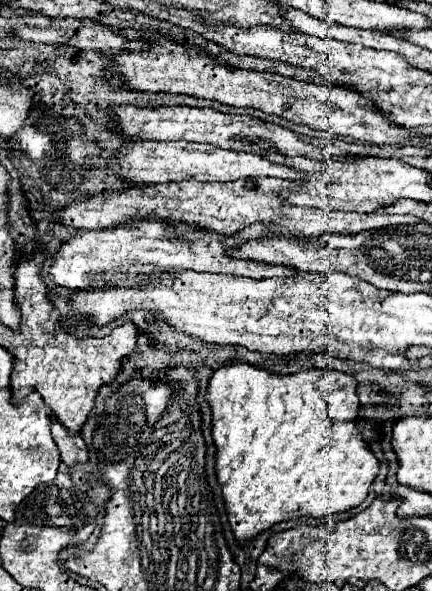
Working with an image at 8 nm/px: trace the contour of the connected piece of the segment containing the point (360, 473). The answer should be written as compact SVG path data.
M232 360L214 372L214 376L210 378L210 386L208 386L208 402L212 408L212 438L216 444L216 476L218 476L218 484L222 486L224 504L226 504L226 512L228 512L232 532L240 542L254 538L258 532L270 528L276 522L300 518L300 516L314 516L314 518L330 516L330 514L354 508L366 498L370 484L378 476L380 460L374 456L374 452L370 450L362 432L358 430L360 404L358 404L356 388L358 388L358 384L350 374L336 372L336 370L320 370L320 368L310 368L304 372L282 376L282 374L274 374L266 368L258 368L254 364L248 364L248 362Z

